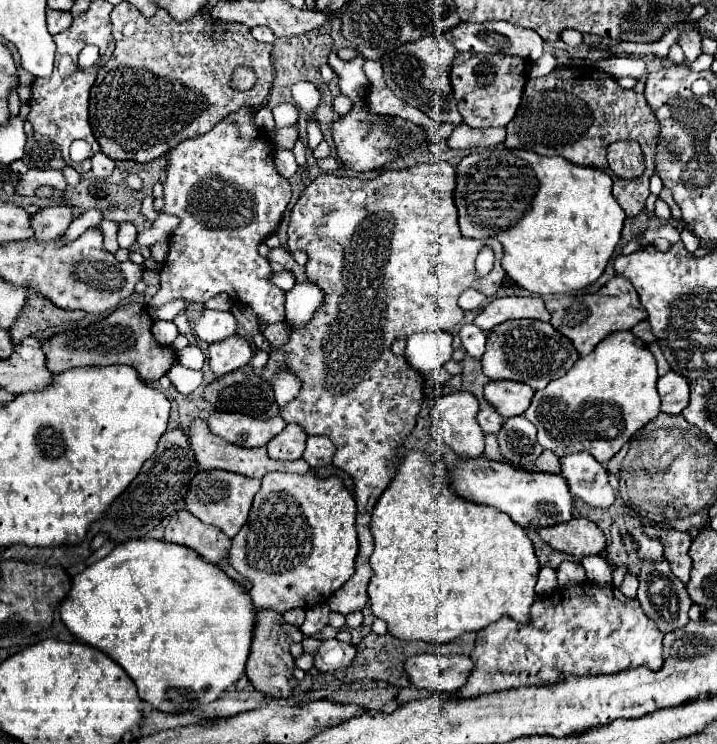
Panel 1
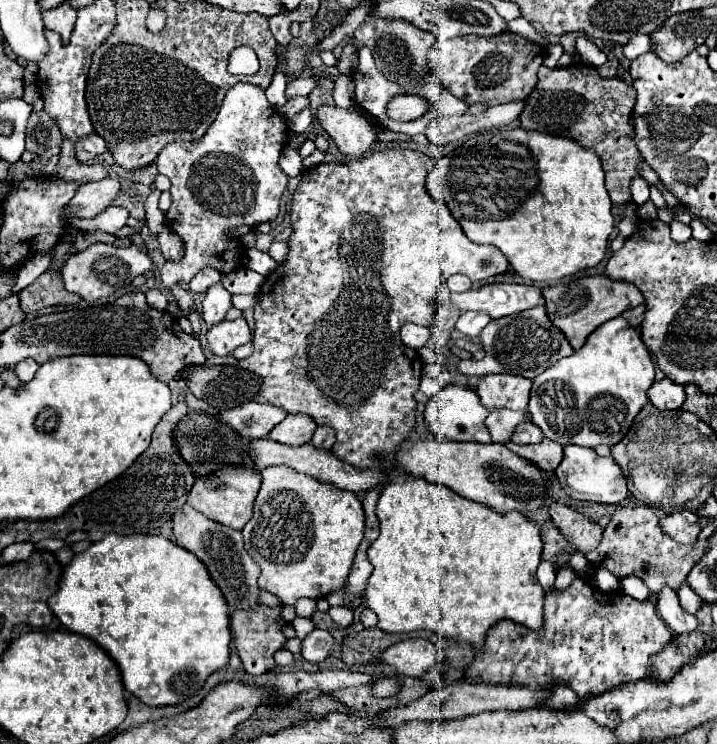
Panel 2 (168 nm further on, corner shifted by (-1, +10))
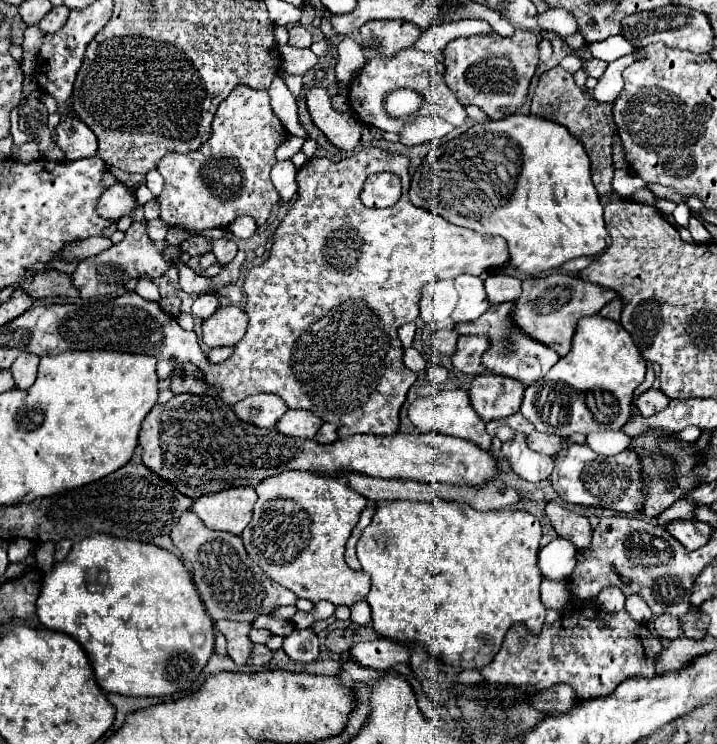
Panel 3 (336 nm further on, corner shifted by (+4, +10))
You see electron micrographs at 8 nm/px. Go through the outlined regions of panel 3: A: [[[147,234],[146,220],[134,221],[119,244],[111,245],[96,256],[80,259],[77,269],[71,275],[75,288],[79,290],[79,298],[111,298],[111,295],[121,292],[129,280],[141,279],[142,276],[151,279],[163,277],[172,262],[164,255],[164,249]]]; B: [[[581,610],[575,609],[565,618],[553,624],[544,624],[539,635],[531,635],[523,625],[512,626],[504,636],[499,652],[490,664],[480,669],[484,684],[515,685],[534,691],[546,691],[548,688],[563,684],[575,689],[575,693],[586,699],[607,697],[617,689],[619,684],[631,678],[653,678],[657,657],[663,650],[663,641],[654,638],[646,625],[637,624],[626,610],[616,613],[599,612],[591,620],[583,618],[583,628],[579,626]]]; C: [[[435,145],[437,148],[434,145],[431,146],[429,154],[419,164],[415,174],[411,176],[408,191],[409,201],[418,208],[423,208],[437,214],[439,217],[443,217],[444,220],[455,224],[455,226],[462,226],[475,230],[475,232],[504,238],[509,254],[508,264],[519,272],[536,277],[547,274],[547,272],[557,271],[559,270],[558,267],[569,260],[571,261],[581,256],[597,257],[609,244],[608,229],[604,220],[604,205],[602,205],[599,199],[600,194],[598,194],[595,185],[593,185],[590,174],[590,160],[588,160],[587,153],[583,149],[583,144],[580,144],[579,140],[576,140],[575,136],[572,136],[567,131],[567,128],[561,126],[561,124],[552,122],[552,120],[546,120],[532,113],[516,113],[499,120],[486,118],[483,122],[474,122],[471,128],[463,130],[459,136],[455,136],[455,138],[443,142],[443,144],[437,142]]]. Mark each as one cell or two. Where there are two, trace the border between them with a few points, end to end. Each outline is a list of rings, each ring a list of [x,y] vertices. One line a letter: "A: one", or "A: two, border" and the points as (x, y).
A: one
B: one
C: one

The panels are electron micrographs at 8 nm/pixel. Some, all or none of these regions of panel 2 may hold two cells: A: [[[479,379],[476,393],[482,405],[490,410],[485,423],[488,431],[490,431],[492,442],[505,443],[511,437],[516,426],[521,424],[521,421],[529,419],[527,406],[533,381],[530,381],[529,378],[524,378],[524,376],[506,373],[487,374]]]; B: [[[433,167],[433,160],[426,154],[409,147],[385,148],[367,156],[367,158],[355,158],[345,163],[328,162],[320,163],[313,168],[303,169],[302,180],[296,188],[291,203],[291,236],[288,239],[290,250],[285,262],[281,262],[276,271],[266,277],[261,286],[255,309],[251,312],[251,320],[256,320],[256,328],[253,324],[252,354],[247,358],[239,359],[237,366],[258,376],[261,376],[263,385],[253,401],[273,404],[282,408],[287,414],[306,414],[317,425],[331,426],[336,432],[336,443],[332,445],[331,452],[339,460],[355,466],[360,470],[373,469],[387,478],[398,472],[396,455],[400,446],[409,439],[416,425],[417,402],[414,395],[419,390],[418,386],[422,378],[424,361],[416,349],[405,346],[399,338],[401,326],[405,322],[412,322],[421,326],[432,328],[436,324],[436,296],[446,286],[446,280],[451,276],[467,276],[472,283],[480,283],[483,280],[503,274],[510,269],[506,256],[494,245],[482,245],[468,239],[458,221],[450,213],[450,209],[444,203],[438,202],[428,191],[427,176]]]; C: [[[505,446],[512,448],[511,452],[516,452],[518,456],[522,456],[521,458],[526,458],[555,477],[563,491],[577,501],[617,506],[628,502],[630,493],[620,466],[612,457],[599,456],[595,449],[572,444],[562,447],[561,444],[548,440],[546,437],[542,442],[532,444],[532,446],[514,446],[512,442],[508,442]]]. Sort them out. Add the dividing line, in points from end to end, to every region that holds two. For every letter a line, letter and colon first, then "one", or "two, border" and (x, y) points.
A: two, border (490, 410), (493, 407), (504, 407), (526, 411)
B: one
C: two, border (563, 447), (561, 459), (553, 470), (552, 475)

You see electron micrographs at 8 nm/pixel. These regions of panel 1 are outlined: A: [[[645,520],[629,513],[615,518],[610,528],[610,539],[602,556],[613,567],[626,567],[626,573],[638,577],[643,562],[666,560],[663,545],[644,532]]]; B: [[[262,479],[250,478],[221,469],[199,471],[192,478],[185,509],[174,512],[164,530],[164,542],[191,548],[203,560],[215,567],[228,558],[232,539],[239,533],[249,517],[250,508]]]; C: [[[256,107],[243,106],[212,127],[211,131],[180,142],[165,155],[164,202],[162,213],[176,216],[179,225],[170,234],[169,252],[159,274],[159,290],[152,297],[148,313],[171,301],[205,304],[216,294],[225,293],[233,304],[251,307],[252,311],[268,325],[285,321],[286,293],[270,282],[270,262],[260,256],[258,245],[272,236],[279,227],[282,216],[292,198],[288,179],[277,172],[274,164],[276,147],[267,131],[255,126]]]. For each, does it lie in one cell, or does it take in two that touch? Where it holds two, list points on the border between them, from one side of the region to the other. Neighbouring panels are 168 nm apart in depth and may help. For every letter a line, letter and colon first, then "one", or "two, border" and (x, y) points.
A: one
B: two, border (185, 509), (205, 523), (215, 525), (232, 538)
C: one

